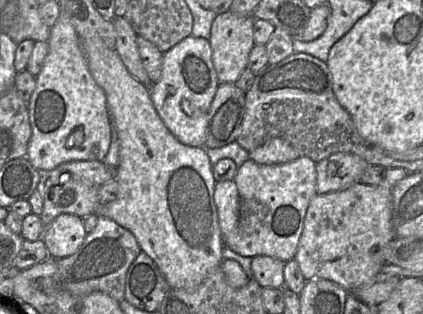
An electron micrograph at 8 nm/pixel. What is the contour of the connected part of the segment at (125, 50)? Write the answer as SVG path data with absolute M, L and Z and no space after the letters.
M115 17L113 24L116 32L116 51L122 62L140 83L151 85L152 82L143 67L136 43L137 34L130 23L122 17Z

